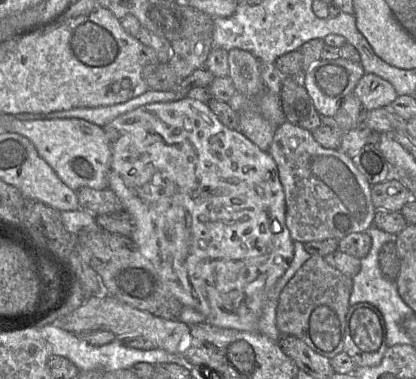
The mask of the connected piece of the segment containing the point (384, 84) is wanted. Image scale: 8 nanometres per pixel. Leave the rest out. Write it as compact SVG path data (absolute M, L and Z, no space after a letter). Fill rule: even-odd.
M370 73L362 76L354 93L366 111L388 107L398 96L391 83Z

